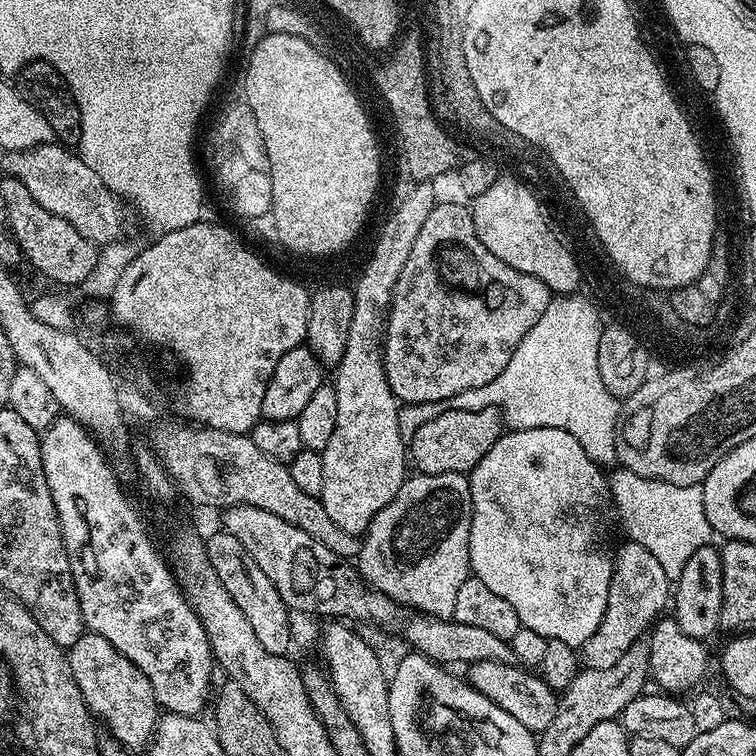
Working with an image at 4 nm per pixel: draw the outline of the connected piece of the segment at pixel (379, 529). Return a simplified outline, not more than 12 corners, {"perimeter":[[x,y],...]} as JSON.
{"perimeter":[[412,474],[363,533],[358,571],[452,620],[472,570],[468,476]]}

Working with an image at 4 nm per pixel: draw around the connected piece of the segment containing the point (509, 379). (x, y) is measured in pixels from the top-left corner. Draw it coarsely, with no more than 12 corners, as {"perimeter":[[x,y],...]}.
{"perimeter":[[553,298],[506,370],[450,404],[495,408],[512,430],[565,428],[615,465],[622,400],[582,358],[580,300]]}

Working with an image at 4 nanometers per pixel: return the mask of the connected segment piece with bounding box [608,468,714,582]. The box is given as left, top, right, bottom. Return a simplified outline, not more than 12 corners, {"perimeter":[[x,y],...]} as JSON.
{"perimeter":[[628,469],[609,497],[633,543],[681,576],[713,537],[701,485]]}

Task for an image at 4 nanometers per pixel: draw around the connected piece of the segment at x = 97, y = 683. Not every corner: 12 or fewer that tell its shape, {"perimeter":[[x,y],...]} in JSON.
{"perimeter":[[87,630],[67,649],[88,711],[129,753],[158,721],[150,678]]}

